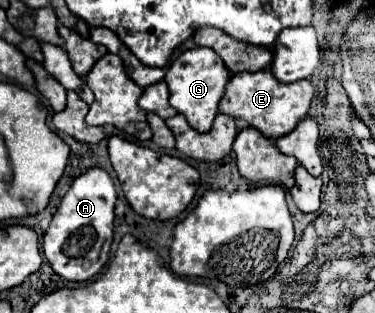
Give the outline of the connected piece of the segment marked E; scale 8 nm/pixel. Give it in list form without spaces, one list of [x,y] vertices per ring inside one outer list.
[[[271,70],[239,72],[239,74],[231,76],[231,80],[227,84],[227,92],[219,104],[219,112],[229,114],[233,118],[241,118],[241,120],[249,122],[249,126],[257,128],[263,136],[277,140],[277,138],[289,134],[305,118],[313,96],[315,96],[315,90],[309,80],[283,84],[273,76]]]

